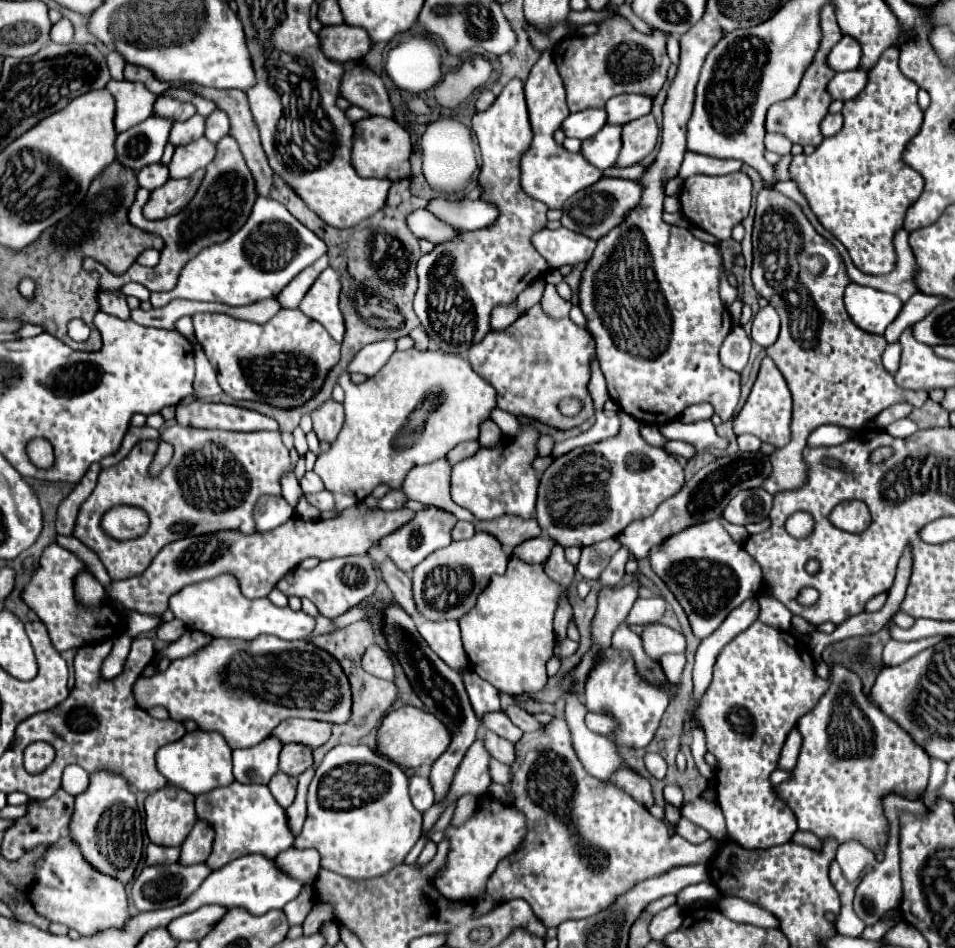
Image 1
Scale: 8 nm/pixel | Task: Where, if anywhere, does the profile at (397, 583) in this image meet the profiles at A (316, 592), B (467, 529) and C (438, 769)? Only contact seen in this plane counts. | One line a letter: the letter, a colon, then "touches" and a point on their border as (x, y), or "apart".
A: touches (377, 571)
B: apart
C: touches (405, 611)

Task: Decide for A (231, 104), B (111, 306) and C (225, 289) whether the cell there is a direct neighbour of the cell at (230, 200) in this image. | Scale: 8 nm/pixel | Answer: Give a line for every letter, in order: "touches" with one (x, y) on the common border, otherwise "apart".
A: touches (245, 163)
B: touches (110, 290)
C: touches (206, 248)

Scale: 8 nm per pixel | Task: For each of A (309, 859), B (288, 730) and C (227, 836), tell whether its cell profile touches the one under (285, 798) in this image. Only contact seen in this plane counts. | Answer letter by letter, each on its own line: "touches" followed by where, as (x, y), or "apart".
A: apart
B: apart
C: touches (273, 797)

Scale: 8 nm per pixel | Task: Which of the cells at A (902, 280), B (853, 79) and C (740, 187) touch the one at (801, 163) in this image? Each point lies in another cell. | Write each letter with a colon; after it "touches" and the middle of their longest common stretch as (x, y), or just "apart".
A: touches (866, 272)
B: touches (862, 90)
C: apart

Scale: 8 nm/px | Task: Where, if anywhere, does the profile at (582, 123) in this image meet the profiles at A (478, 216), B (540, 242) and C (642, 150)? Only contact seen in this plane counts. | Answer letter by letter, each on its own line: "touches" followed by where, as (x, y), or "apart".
A: apart
B: apart
C: apart

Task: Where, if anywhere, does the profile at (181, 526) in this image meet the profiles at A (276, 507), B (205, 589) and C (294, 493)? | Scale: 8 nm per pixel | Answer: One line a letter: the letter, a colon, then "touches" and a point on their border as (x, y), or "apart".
A: touches (255, 503)
B: apart
C: touches (281, 479)

